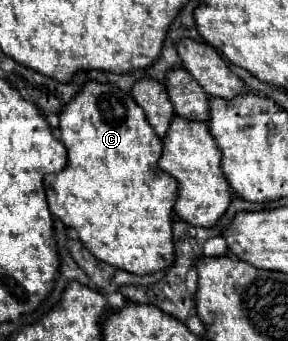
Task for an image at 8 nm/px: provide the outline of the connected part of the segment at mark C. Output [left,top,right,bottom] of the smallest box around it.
[44,82,178,274]

